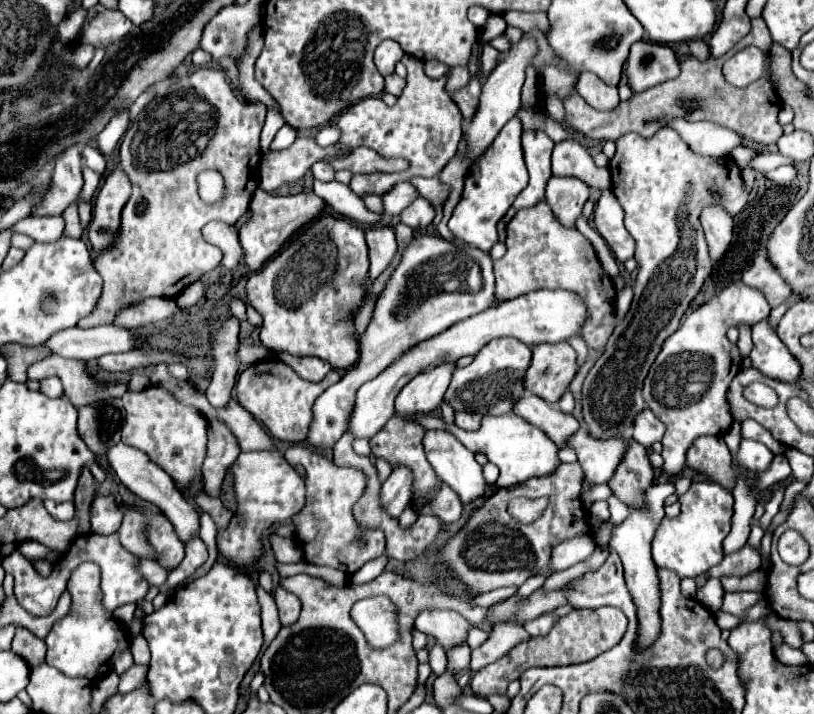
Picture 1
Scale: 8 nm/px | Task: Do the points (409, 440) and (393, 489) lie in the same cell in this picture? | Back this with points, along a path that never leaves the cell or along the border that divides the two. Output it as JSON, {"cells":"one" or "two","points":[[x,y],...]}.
{"cells":"two","points":[[393,467],[397,467],[398,464],[405,464],[408,468],[411,468],[414,477],[413,498],[411,503]]}

